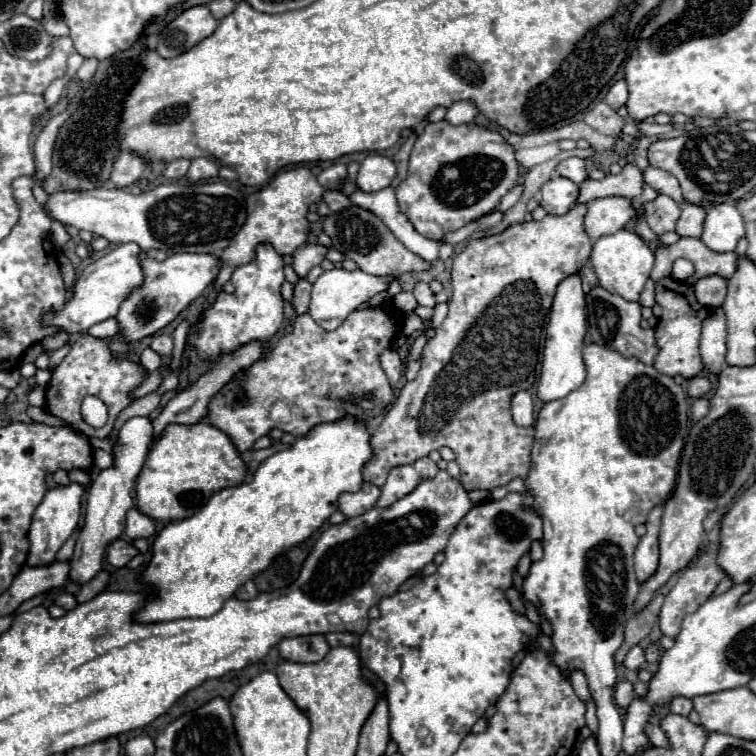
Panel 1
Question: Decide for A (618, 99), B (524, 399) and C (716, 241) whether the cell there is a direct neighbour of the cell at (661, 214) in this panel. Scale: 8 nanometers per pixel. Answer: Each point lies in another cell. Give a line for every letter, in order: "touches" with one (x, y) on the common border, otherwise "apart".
A: apart
B: apart
C: apart

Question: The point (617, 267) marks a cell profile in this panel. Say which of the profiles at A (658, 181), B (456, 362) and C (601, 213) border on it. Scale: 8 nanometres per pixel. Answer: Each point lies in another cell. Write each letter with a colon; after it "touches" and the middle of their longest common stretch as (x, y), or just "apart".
A: apart
B: touches (590, 253)
C: touches (610, 233)

